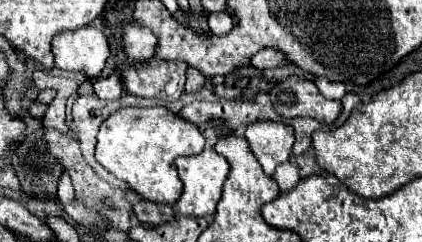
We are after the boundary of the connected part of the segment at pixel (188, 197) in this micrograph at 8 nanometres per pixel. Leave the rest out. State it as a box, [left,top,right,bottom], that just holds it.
[174,147,230,217]

